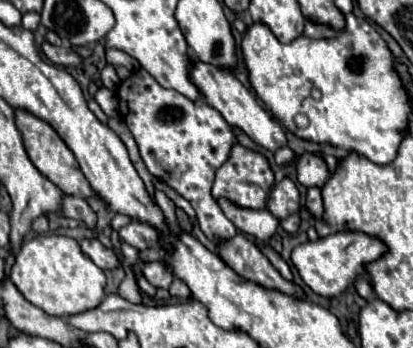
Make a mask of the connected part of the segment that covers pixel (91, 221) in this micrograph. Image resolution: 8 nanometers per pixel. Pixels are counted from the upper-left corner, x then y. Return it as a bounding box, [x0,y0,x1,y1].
[61,196,97,232]

